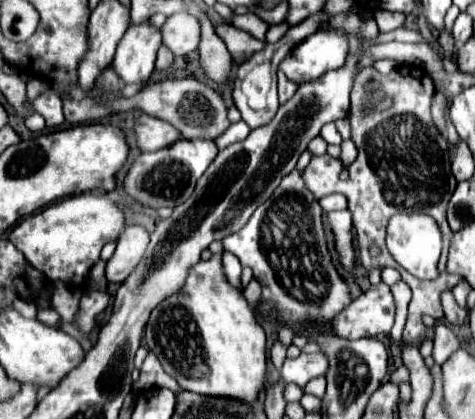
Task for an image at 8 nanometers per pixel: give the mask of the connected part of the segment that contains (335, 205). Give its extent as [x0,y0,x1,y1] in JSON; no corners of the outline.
[320,193,346,213]

